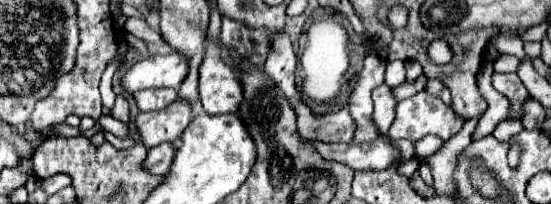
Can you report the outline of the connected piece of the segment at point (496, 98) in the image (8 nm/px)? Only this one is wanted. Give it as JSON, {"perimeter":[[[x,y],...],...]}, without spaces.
{"perimeter":[[[485,62],[485,66],[481,66],[481,74],[477,74],[477,86],[479,86],[483,98],[489,102],[489,106],[487,106],[485,114],[481,116],[481,120],[479,120],[477,128],[473,132],[473,140],[491,134],[501,120],[507,120],[513,114],[509,100],[503,94],[499,94],[497,90],[493,90],[491,74],[493,74],[491,62]]]}

